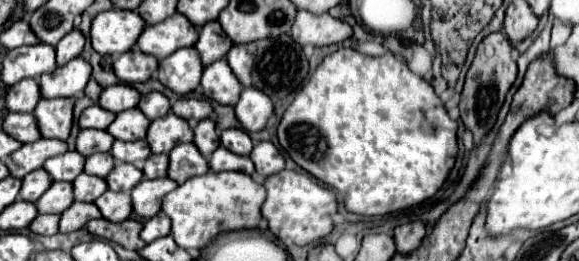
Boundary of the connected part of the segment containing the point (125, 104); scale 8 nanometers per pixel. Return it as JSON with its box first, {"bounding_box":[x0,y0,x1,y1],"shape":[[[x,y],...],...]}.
{"bounding_box":[97,83,139,113],"shape":[[[117,83],[111,87],[105,87],[99,95],[97,101],[103,109],[111,111],[111,113],[121,113],[125,109],[137,107],[139,103],[139,91],[127,83]]]}

